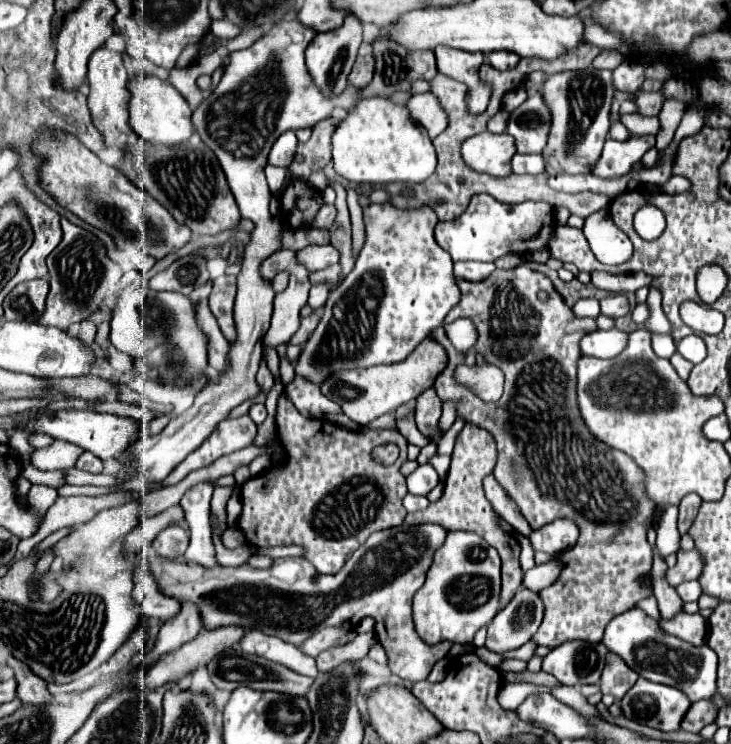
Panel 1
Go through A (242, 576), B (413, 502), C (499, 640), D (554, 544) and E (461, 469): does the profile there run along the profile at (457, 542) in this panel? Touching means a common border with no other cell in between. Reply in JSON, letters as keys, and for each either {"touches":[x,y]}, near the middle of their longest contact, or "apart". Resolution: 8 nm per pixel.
{"A":{"touches":[412,601]},"B":"apart","C":{"touches":[493,618]},"D":"apart","E":{"touches":[497,553]}}

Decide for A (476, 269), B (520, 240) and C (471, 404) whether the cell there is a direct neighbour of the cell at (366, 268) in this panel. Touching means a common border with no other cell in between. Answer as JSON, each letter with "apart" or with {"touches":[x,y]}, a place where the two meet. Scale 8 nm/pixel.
{"A":{"touches":[452,271]},"B":{"touches":[440,245]},"C":{"touches":[458,303]}}

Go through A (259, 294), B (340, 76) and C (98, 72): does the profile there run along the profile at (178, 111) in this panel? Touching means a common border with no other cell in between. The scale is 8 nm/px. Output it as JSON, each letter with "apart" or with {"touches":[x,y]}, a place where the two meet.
{"A":{"touches":[192,121]},"B":"apart","C":{"touches":[127,107]}}

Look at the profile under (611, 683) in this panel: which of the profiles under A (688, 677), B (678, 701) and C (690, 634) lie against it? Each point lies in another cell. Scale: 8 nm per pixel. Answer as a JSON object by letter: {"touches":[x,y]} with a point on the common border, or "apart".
{"A":{"touches":[625,662]},"B":{"touches":[629,688]},"C":"apart"}

